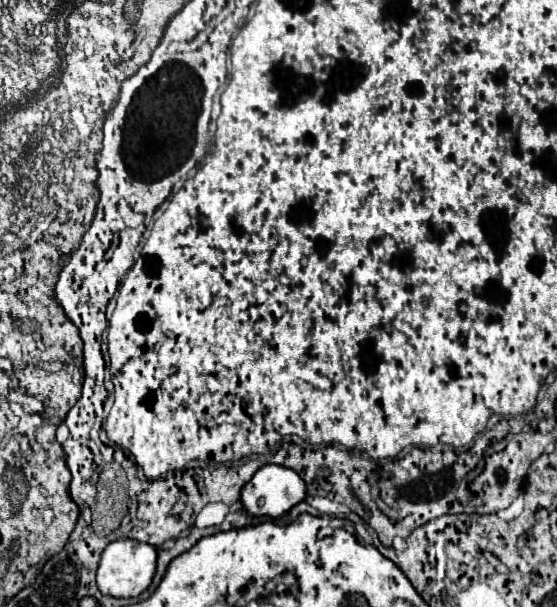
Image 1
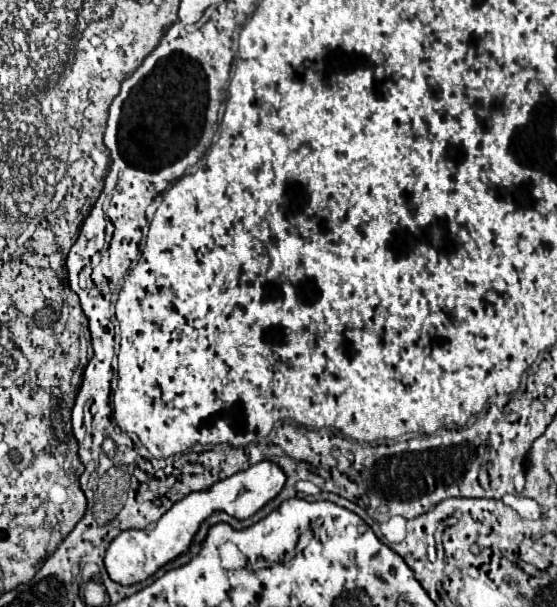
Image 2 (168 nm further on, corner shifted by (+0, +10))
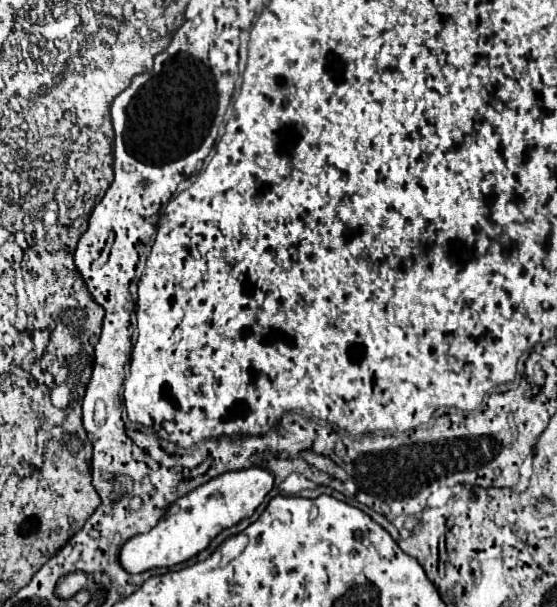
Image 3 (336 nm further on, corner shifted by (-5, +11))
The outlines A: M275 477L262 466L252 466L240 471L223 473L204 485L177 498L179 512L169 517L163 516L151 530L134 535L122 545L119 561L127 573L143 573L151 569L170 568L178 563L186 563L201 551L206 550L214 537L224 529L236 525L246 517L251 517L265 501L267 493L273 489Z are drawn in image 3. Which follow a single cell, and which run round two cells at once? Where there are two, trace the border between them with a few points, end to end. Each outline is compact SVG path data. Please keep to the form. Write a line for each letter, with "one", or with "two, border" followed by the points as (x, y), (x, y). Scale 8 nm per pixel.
A: one

